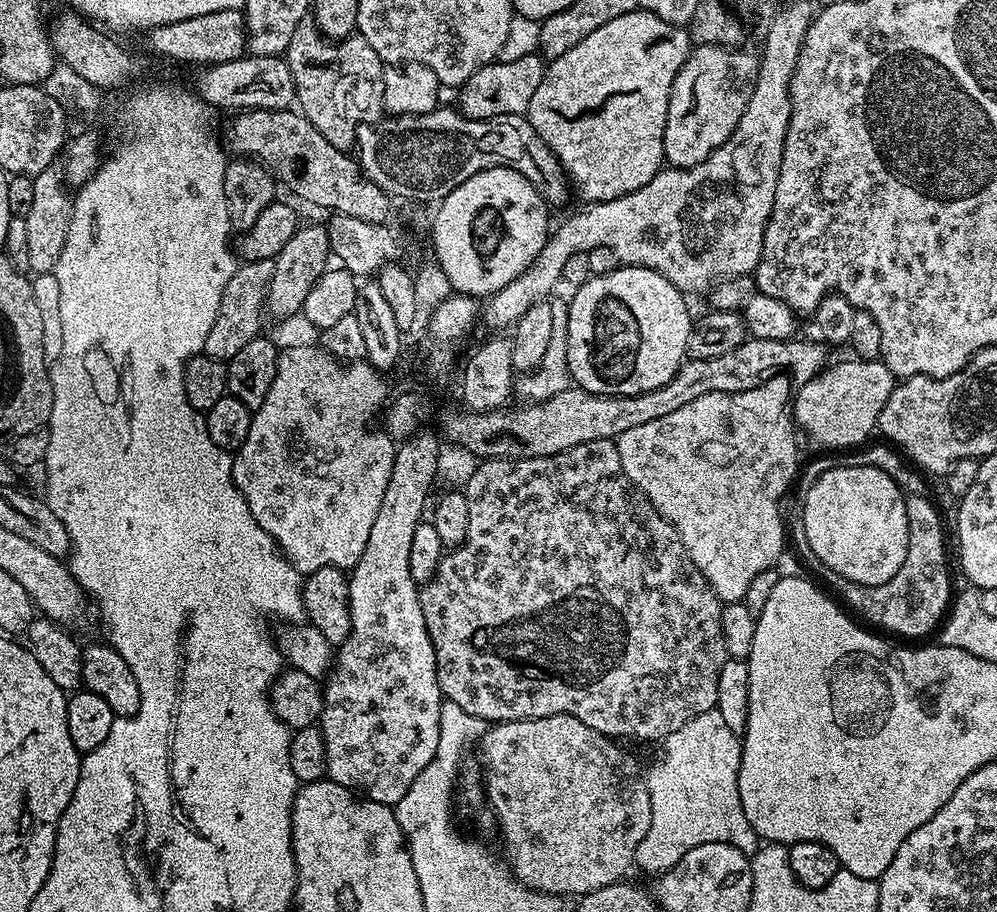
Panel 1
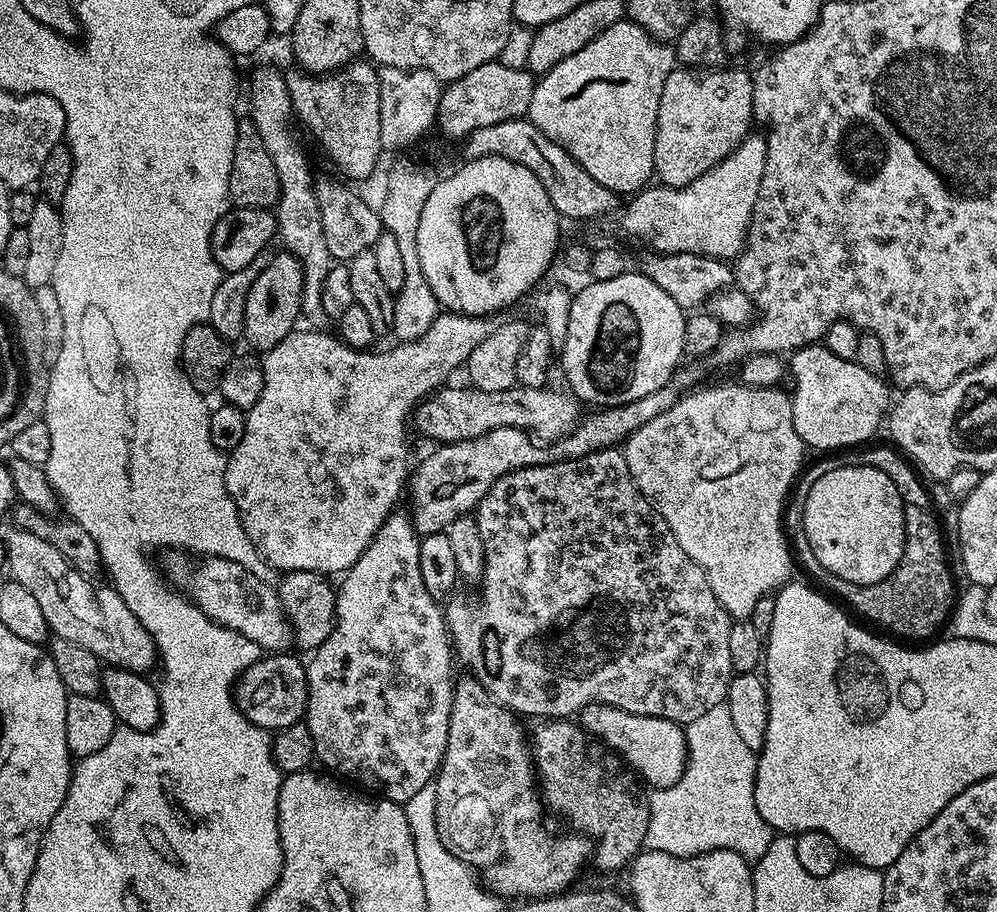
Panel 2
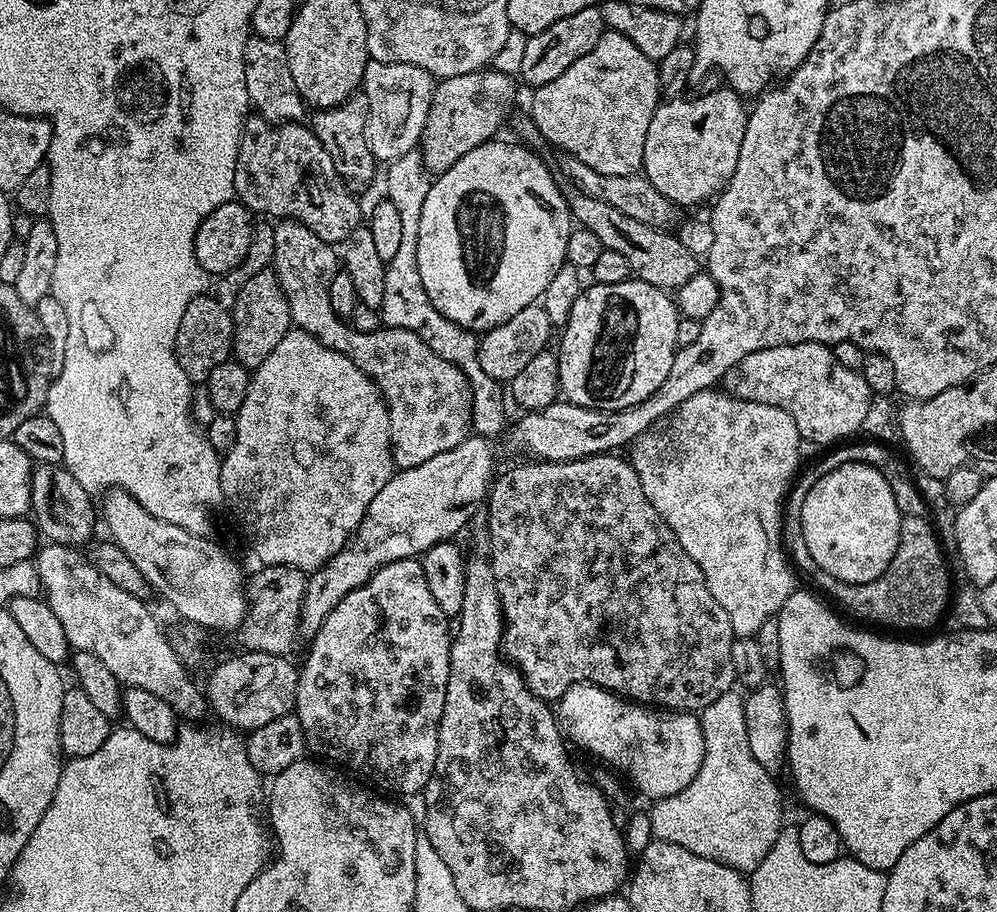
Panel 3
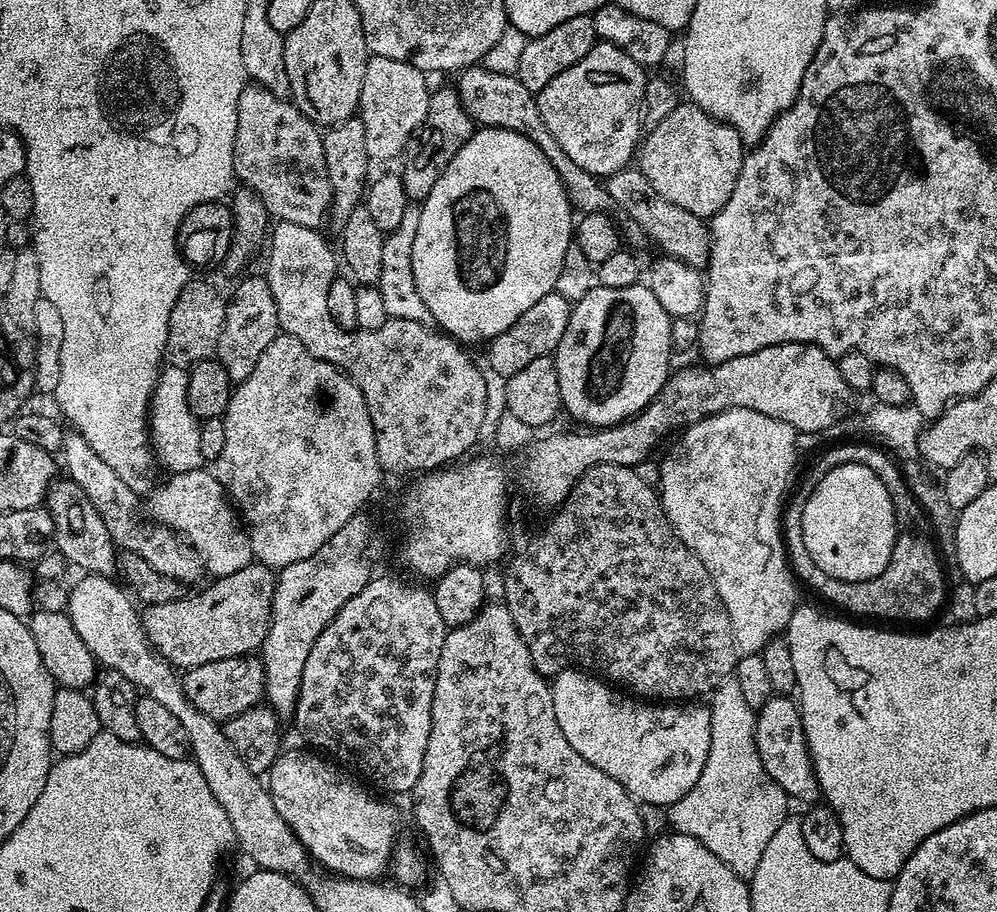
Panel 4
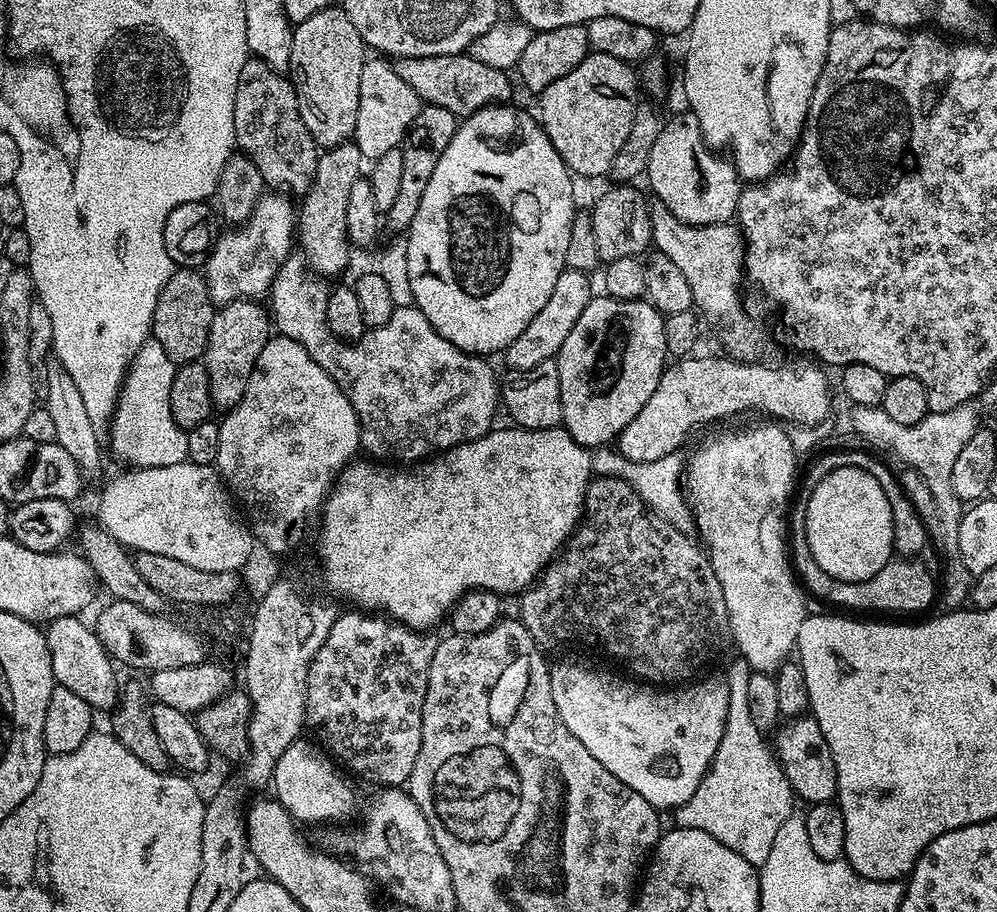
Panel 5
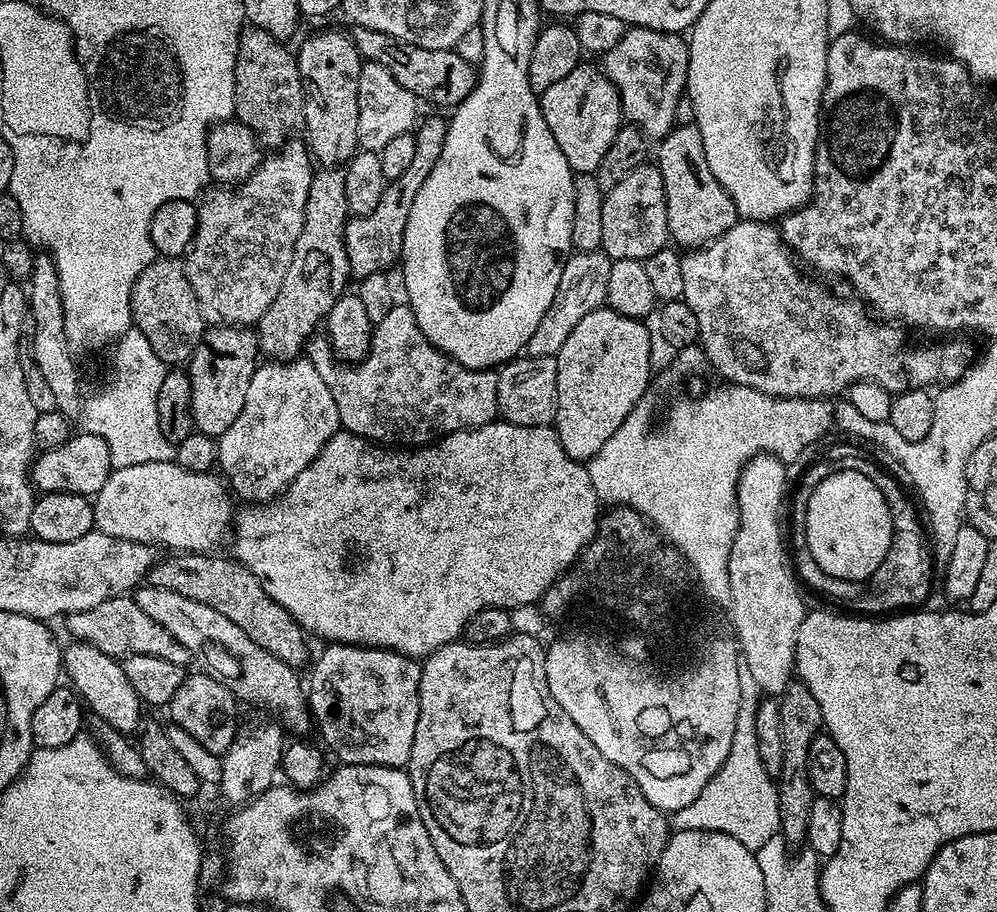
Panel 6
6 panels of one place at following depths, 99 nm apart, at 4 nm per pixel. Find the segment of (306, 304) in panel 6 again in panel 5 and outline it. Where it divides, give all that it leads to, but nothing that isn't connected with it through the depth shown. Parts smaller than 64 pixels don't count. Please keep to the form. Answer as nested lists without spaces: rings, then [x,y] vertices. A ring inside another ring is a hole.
[[[355,142],[340,144],[317,155],[316,173],[303,195],[304,205],[300,204],[298,208],[298,248],[308,261],[309,269],[321,277],[336,276],[348,264],[350,245],[346,230],[346,202],[350,202],[354,182],[362,179],[360,167],[365,167],[365,164]]]

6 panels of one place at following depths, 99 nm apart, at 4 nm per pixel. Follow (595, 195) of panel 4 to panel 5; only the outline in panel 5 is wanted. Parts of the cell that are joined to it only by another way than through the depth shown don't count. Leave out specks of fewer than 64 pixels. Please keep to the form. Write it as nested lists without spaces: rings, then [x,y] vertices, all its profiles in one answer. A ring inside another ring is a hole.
[[[467,54],[426,58],[401,56],[395,61],[394,67],[398,76],[420,95],[424,104],[442,106],[453,112],[457,118],[472,116],[478,110],[513,99],[508,72],[494,66],[485,66],[483,62],[478,62],[478,58]]]

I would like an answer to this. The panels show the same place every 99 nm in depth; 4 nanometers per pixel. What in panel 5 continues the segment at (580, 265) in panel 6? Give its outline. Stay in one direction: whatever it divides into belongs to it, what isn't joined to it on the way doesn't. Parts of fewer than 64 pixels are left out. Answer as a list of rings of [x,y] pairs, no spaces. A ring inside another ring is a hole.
[[[571,270],[564,271],[558,278],[554,294],[550,294],[546,306],[538,310],[530,326],[526,326],[526,330],[522,330],[522,334],[518,334],[518,338],[514,338],[514,342],[510,342],[510,346],[504,349],[502,359],[509,364],[507,367],[511,371],[530,370],[533,366],[538,366],[538,362],[556,359],[556,355],[562,350],[562,342],[566,342],[570,330],[574,330],[574,322],[582,318],[582,310],[586,310],[586,306],[594,298],[592,284],[588,280],[591,279],[585,273]]]

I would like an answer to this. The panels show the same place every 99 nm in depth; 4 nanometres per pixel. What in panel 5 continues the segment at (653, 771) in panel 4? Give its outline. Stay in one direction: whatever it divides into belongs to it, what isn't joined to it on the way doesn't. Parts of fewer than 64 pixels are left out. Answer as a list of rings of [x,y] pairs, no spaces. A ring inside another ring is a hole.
[[[560,664],[551,669],[554,706],[570,734],[618,778],[630,790],[642,794],[658,810],[681,808],[698,790],[698,782],[706,774],[718,742],[722,742],[722,730],[726,730],[726,712],[730,706],[730,690],[727,679],[697,679],[687,686],[676,686],[671,690],[661,690],[647,682],[635,679],[623,680],[620,676],[611,676],[608,672],[599,672],[596,668],[587,668],[584,664]]]

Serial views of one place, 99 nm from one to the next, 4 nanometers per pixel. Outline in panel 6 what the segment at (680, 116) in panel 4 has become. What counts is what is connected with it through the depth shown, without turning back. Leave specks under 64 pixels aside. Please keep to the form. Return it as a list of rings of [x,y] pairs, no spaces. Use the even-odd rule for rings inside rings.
[[[688,122],[679,128],[673,127],[659,141],[660,160],[658,167],[664,179],[668,235],[681,249],[695,250],[704,247],[735,224],[738,217],[736,207],[726,190],[710,174],[710,166],[704,157],[702,134],[695,123]],[[661,143],[661,144],[660,144]],[[680,244],[681,245],[680,245]]]

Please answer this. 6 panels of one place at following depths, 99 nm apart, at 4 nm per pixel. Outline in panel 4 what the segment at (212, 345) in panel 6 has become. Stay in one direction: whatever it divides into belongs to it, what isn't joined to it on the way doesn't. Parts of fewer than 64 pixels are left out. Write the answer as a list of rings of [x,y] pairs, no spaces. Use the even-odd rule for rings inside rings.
[[[245,275],[239,281],[241,284],[233,290],[233,300],[227,301],[226,322],[222,330],[222,338],[216,347],[216,356],[220,365],[226,370],[233,385],[250,378],[258,358],[262,358],[262,350],[266,350],[266,346],[270,346],[270,342],[274,342],[274,338],[281,335],[278,306],[274,306],[274,294],[270,294],[267,279],[263,275],[247,276]]]

